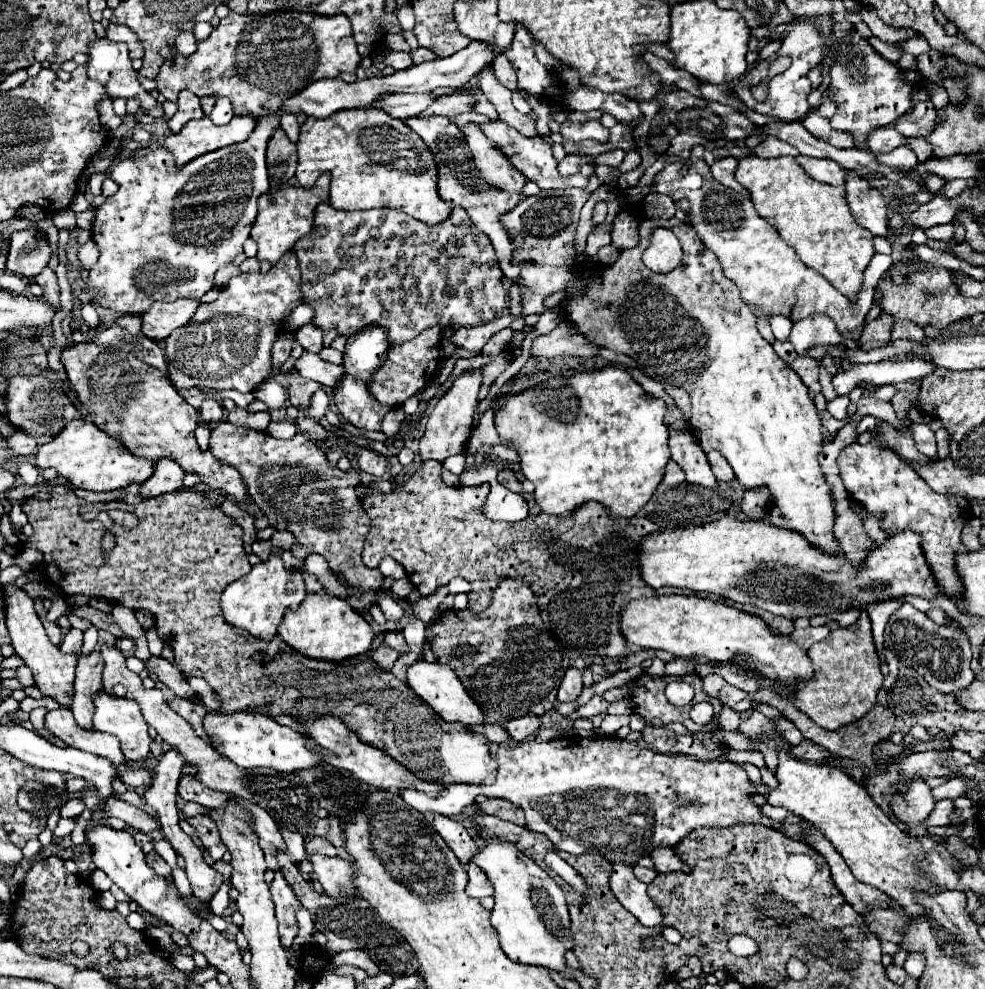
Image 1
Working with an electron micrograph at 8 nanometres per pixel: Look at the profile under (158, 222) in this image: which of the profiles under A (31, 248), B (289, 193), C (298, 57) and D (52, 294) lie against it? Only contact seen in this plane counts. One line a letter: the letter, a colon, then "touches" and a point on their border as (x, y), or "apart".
A: apart
B: touches (257, 211)
C: touches (267, 116)
D: apart

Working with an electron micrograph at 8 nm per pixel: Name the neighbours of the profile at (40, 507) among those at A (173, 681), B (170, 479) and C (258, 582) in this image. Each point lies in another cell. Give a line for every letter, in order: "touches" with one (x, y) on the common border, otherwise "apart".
A: touches (181, 671)
B: touches (163, 493)
C: touches (236, 625)

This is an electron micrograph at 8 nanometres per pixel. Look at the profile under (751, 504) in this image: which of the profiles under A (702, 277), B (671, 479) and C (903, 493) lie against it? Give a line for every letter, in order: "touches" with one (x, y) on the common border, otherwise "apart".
A: touches (766, 487)
B: apart
C: apart

